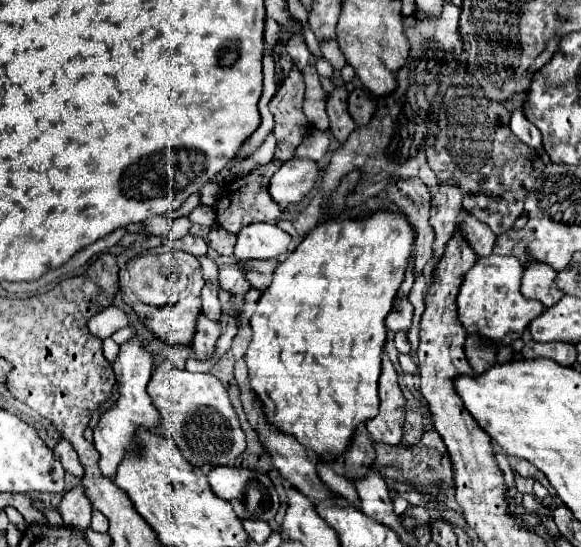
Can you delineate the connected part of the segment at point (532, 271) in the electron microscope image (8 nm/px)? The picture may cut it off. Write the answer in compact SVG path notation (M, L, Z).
M527 265L521 279L521 293L529 299L541 301L545 307L555 305L563 293L555 287L555 271L547 269L547 265Z

